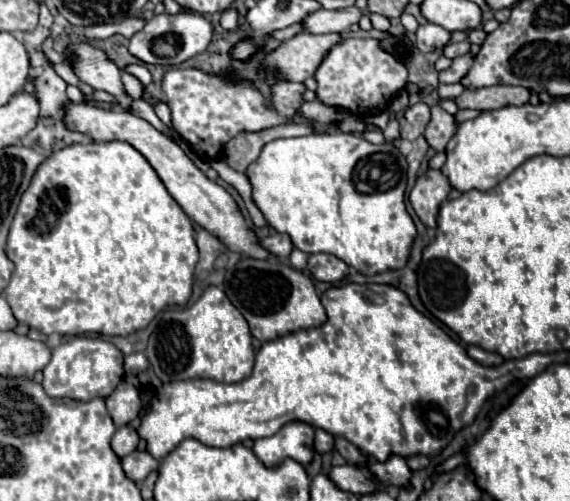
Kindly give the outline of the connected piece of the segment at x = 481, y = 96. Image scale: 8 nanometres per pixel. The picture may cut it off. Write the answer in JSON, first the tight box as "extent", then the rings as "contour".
{"extent":[455,86,529,110],"contour":[[[489,86],[479,90],[465,90],[455,98],[455,104],[473,110],[497,110],[503,106],[521,106],[529,102],[529,90],[521,86]]]}

